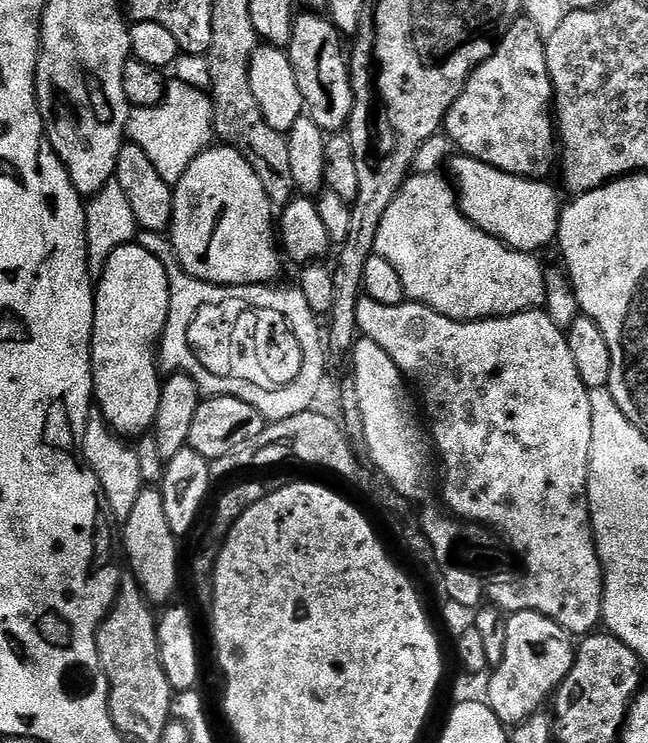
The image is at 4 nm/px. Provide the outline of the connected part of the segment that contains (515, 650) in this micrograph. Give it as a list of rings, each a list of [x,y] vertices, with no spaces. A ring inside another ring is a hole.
[[[514,612],[507,617],[508,625],[506,626],[506,654],[502,662],[487,677],[488,696],[486,703],[488,707],[494,710],[494,714],[506,726],[515,726],[523,720],[541,711],[544,704],[553,699],[554,693],[560,684],[570,674],[572,663],[576,657],[573,637],[558,622],[546,618],[541,612]]]

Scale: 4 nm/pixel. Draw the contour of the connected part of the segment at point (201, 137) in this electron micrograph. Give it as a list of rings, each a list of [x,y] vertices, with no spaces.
[[[173,79],[158,106],[132,108],[128,113],[126,136],[131,143],[142,146],[157,168],[162,182],[175,186],[186,174],[190,162],[206,151],[214,140],[212,127],[212,97],[184,80]]]

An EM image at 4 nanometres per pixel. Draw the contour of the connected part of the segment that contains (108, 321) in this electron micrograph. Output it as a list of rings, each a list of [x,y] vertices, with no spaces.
[[[138,242],[123,244],[110,254],[94,291],[92,394],[99,415],[116,435],[139,438],[155,425],[158,414],[162,387],[158,345],[170,314],[168,271]]]

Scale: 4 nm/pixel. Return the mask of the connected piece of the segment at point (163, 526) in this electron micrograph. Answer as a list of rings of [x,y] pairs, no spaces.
[[[144,486],[135,499],[129,520],[122,524],[124,530],[124,552],[128,555],[128,564],[144,595],[153,605],[167,605],[176,592],[176,583],[180,580],[180,548],[178,537],[170,530],[166,522],[166,509],[162,503],[159,487]]]

